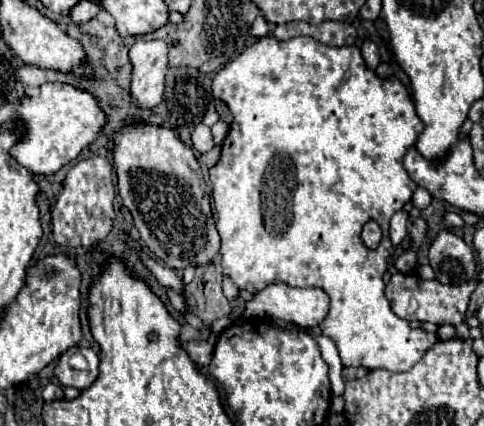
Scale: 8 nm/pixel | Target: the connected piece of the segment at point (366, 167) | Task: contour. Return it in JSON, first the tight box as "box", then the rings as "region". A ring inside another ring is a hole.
{"box":[210,35,438,371],"region":[[[266,35],[262,39],[258,39],[252,47],[248,47],[246,51],[242,51],[234,61],[230,61],[228,65],[224,65],[214,81],[212,81],[212,97],[220,99],[226,103],[226,107],[232,111],[234,121],[230,125],[230,133],[226,135],[224,143],[222,143],[222,155],[220,161],[210,169],[210,183],[212,183],[212,197],[214,197],[214,205],[218,209],[218,233],[222,237],[222,273],[230,275],[230,279],[234,281],[234,285],[238,289],[246,289],[250,293],[256,293],[260,289],[264,289],[270,283],[288,283],[290,287],[318,287],[322,289],[328,297],[330,297],[330,313],[326,315],[326,319],[318,325],[320,333],[330,337],[340,353],[342,365],[344,367],[364,367],[364,369],[386,369],[386,371],[408,371],[412,369],[414,363],[420,361],[422,353],[426,353],[426,349],[438,339],[432,333],[426,333],[422,329],[410,329],[410,323],[396,317],[390,309],[388,299],[384,297],[384,279],[382,275],[386,273],[388,267],[388,259],[394,253],[392,249],[392,241],[388,237],[388,223],[390,217],[400,211],[404,207],[406,201],[412,199],[414,191],[416,191],[416,183],[410,179],[408,171],[404,169],[404,155],[406,151],[416,143],[418,135],[424,131],[424,123],[422,119],[416,115],[414,103],[406,91],[406,87],[400,83],[400,79],[378,79],[364,63],[360,49],[350,45],[350,47],[330,47],[324,45],[312,37],[294,37],[290,41],[278,41],[272,35]],[[368,221],[376,221],[382,227],[384,233],[384,247],[380,243],[378,249],[370,251],[362,245],[360,239],[360,231]]]}

